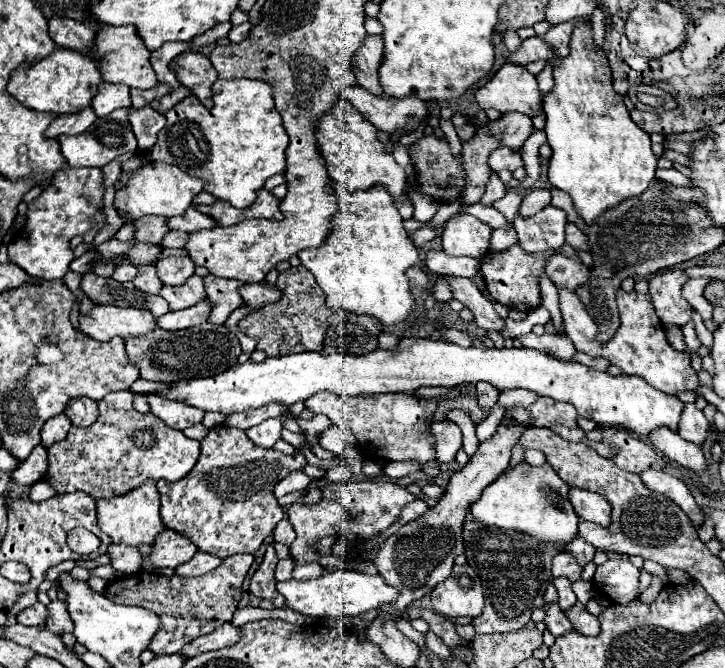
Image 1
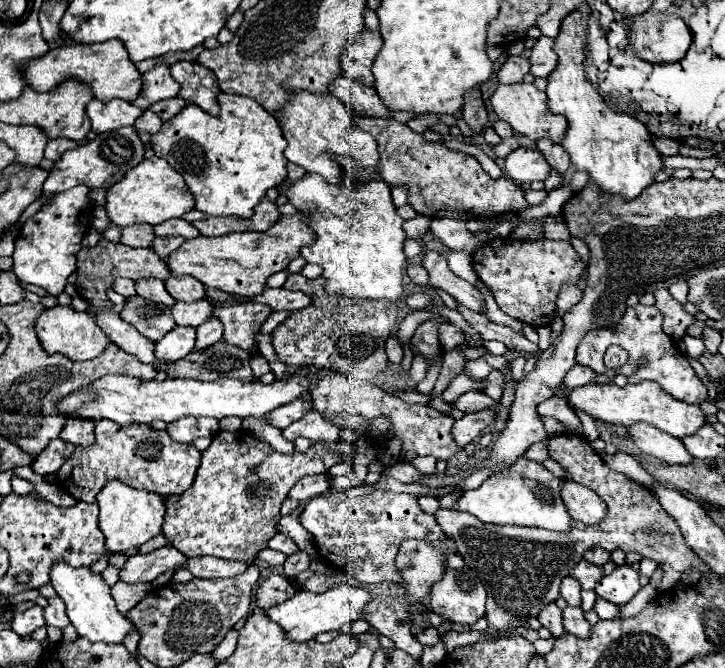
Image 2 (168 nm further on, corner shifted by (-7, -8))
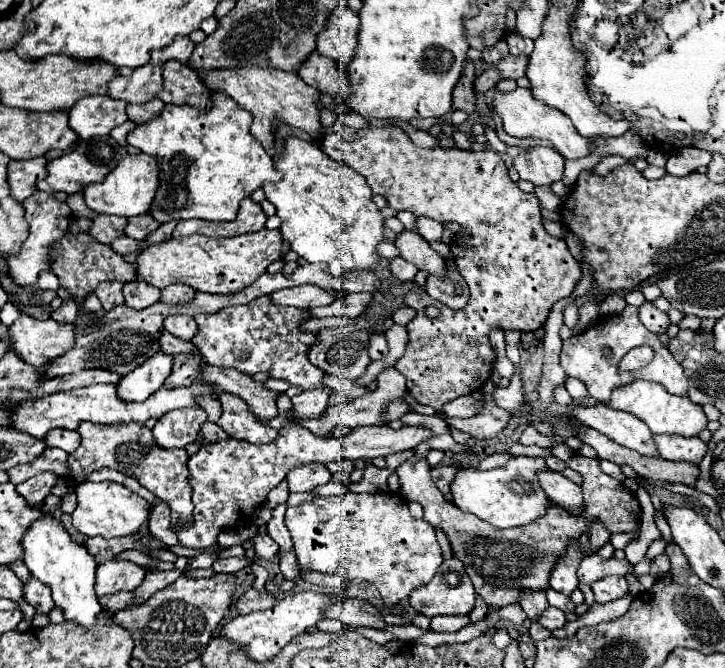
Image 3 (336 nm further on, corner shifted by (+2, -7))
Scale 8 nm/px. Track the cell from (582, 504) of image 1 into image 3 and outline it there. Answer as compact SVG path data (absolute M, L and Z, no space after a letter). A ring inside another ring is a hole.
M550 469L538 473L538 479L548 499L552 499L556 505L564 509L584 509L584 497L582 497L580 485L576 485L574 481Z

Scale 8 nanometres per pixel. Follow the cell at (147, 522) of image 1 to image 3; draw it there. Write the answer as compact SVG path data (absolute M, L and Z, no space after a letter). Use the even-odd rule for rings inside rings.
M102 481L102 483L80 483L76 487L78 495L78 507L72 513L72 525L84 533L86 537L122 537L122 535L132 535L148 521L150 515L150 503L142 499L140 495L132 493L128 487L114 483L114 481Z

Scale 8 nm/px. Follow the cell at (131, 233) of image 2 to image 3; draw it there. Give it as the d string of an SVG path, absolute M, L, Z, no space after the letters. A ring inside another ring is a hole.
M96 215L94 225L90 227L90 235L94 239L98 239L100 243L112 243L118 237L124 237L124 229L126 229L126 219L122 217L104 217L104 215Z

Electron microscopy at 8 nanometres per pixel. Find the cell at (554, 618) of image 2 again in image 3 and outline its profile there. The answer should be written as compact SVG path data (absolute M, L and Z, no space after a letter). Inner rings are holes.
M526 591L526 595L522 595L520 607L522 607L524 613L528 615L528 619L538 621L538 617L542 615L542 611L548 609L546 593L544 593L544 591Z

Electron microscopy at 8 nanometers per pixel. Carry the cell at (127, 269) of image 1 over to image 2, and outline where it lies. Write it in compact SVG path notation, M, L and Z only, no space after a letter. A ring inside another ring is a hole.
M117 278L111 288L113 288L117 294L121 294L123 298L135 296L135 282L129 280L129 278Z

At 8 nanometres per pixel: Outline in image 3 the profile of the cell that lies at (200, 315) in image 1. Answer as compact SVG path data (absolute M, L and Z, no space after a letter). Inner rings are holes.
M162 349L156 351L142 365L138 365L134 371L122 377L122 381L118 383L118 395L130 401L148 399L158 387L164 385L172 371L172 363L172 355L164 353Z

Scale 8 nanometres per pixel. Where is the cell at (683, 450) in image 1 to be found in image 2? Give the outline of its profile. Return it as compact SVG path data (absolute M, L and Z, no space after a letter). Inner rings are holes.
M633 424L631 428L627 428L627 432L631 440L635 442L635 446L647 456L653 456L665 464L689 464L691 462L691 456L683 448L679 438L661 432L659 428L651 424Z

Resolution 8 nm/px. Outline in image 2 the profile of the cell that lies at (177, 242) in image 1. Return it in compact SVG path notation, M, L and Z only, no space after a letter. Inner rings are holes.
M155 238L155 244L151 244L151 248L155 250L155 254L167 258L171 252L175 252L179 246L183 244L183 238Z

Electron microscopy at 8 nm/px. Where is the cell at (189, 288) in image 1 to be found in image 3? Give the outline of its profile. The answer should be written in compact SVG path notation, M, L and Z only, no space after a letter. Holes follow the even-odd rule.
M168 315L164 319L164 329L180 339L186 339L186 341L190 341L198 331L196 321L190 315Z

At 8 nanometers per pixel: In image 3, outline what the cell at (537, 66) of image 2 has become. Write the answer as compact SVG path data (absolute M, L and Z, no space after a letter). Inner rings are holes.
M508 55L504 57L496 67L502 71L502 77L518 79L526 75L526 65L528 65L528 55Z

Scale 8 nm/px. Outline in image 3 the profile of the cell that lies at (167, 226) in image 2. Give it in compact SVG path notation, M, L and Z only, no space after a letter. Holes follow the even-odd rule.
M138 215L138 219L128 219L126 235L132 239L146 239L158 227L160 223L152 215Z

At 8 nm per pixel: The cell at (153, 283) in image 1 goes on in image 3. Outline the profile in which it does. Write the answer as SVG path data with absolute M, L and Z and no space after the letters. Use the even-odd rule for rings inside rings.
M130 281L124 283L126 305L132 309L146 309L160 301L160 289L146 281Z

